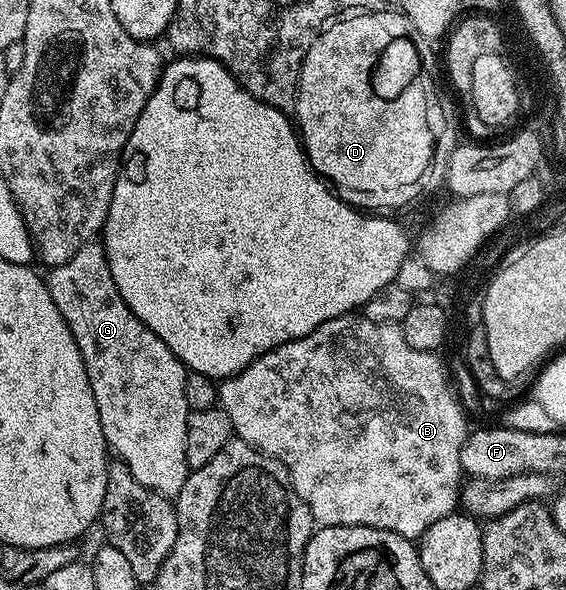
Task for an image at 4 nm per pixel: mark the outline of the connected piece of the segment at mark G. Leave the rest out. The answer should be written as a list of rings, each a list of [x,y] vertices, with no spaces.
[[[92,242],[81,246],[69,262],[51,268],[46,273],[47,289],[57,302],[57,310],[61,310],[61,318],[69,326],[77,346],[81,350],[81,358],[85,362],[85,370],[89,374],[89,382],[93,386],[93,398],[97,398],[97,414],[101,418],[101,430],[107,439],[107,447],[115,452],[118,459],[149,490],[159,496],[178,497],[181,486],[187,481],[187,459],[185,458],[185,430],[187,429],[187,413],[185,402],[185,378],[188,369],[149,326],[145,326],[129,310],[125,298],[117,290],[117,282],[113,282],[113,274],[109,270],[107,252],[102,243]]]

